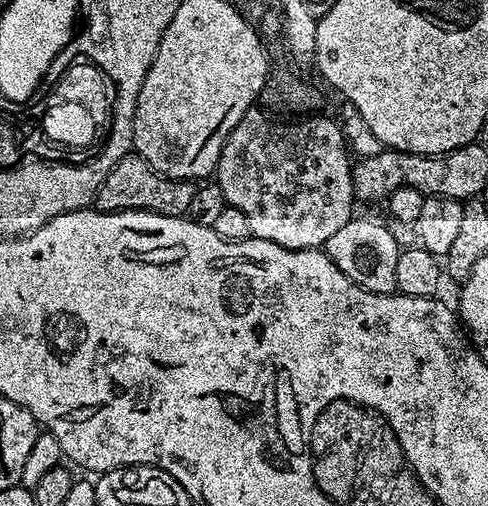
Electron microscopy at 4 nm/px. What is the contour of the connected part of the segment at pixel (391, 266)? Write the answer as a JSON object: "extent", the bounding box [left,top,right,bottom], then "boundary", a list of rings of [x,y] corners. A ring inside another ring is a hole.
{"extent":[325,217,400,295],"boundary":[[[351,217],[332,237],[328,237],[325,253],[329,259],[356,285],[377,295],[393,295],[398,291],[396,263],[400,244],[398,239],[378,219]]]}

